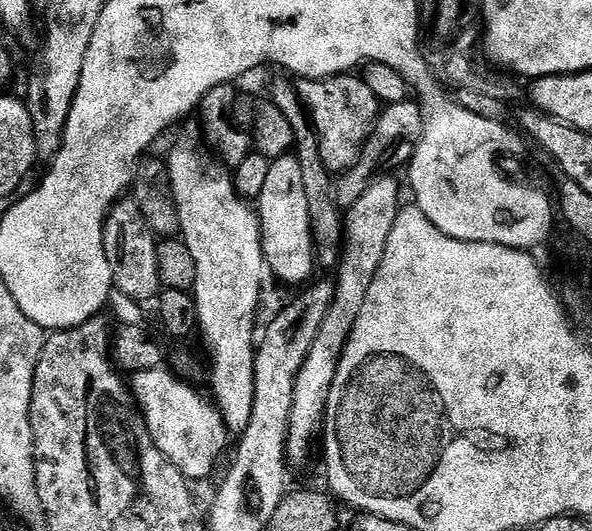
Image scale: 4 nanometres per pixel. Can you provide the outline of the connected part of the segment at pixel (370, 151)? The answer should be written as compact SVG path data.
M408 99L396 105L386 106L375 121L375 130L368 135L355 166L345 173L338 174L337 180L334 182L335 204L339 209L343 211L351 209L353 203L357 203L357 199L361 199L361 195L365 195L365 191L369 191L372 181L382 170L379 168L386 161L391 165L397 164L398 161L410 162L411 156L414 155L415 148L419 146L422 138L423 116L414 100Z

